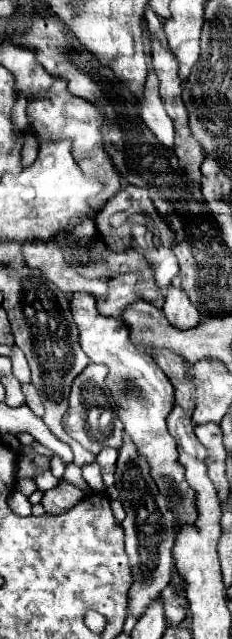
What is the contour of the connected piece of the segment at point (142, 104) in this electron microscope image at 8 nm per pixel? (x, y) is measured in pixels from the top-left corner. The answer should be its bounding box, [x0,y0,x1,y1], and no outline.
[139,73,175,151]

